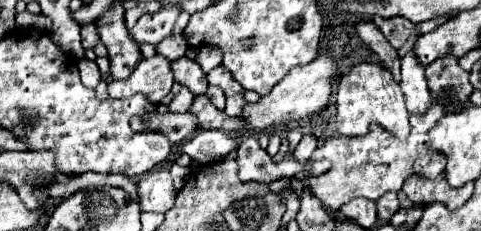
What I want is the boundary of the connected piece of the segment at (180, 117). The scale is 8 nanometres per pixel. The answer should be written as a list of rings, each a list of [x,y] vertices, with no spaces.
[[[168,112],[168,114],[150,116],[146,126],[144,126],[144,120],[134,120],[134,128],[138,128],[138,130],[148,128],[148,126],[154,126],[160,132],[166,132],[170,142],[180,144],[180,142],[186,142],[188,138],[192,138],[196,134],[198,118],[192,112],[182,112],[182,114]]]

